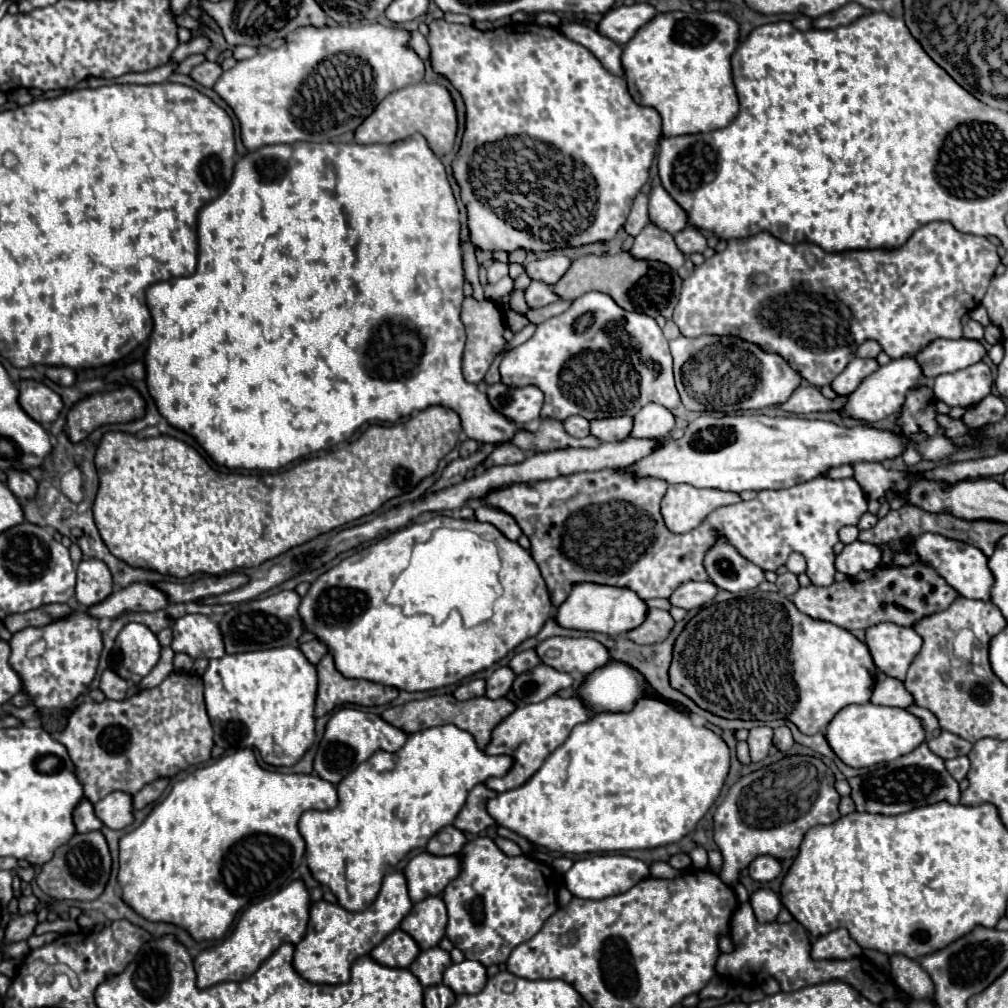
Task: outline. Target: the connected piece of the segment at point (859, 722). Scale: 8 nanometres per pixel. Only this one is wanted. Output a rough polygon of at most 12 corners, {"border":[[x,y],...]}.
{"border":[[848,705],[826,727],[850,767],[890,763],[926,741],[906,709]]}

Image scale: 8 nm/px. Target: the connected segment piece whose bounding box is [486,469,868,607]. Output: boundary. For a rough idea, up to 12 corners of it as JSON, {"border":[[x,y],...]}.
{"border":[[578,473],[488,493],[560,607],[574,583],[670,597],[718,537],[834,583],[856,479],[760,491],[672,533],[668,483]]}

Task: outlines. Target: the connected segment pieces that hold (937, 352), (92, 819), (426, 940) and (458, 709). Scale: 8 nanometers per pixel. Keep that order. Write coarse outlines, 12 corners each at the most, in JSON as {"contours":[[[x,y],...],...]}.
{"contours":[[[936,339],[916,355],[926,377],[966,369],[986,349],[976,339]],[[84,799],[74,811],[78,833],[102,829],[92,803]],[[440,897],[414,903],[400,929],[424,951],[444,937],[448,915]],[[452,695],[388,707],[382,719],[406,733],[452,723],[486,749],[492,729],[514,709]]]}

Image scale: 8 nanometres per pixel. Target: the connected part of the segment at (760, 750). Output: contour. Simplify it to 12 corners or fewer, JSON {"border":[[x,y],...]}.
{"border":[[770,727],[750,729],[750,759],[762,761],[772,747]]}

